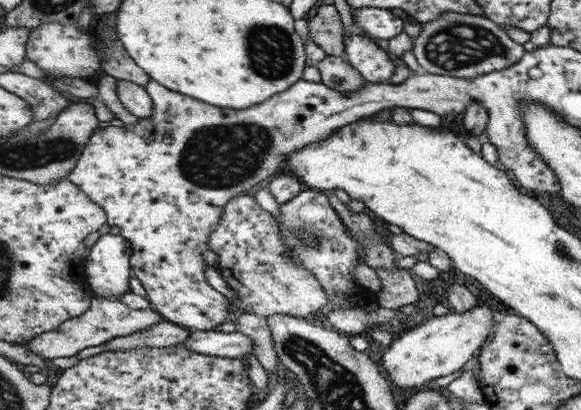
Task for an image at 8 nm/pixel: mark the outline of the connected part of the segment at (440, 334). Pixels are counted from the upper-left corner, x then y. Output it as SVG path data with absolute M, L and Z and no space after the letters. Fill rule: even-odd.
M479 302L467 313L449 313L449 315L434 316L418 326L397 334L390 345L383 351L383 367L387 371L387 381L397 387L427 387L436 384L438 378L460 371L472 359L476 351L487 341L497 322L494 321L495 310L485 303Z

